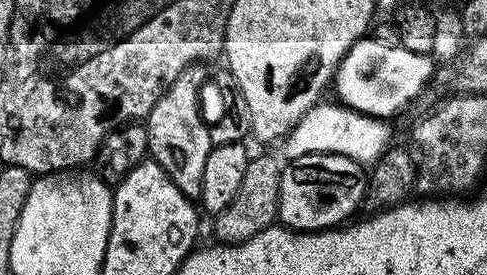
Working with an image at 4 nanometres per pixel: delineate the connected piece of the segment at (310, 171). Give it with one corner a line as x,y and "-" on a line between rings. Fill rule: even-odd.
304,153
301,157
292,157
289,162
288,166
285,164
281,168
278,183
277,214
279,224
284,228
319,231
339,227
353,216
351,213
355,209
361,208
366,180
366,173
361,162
352,161
349,157
343,157
337,153

